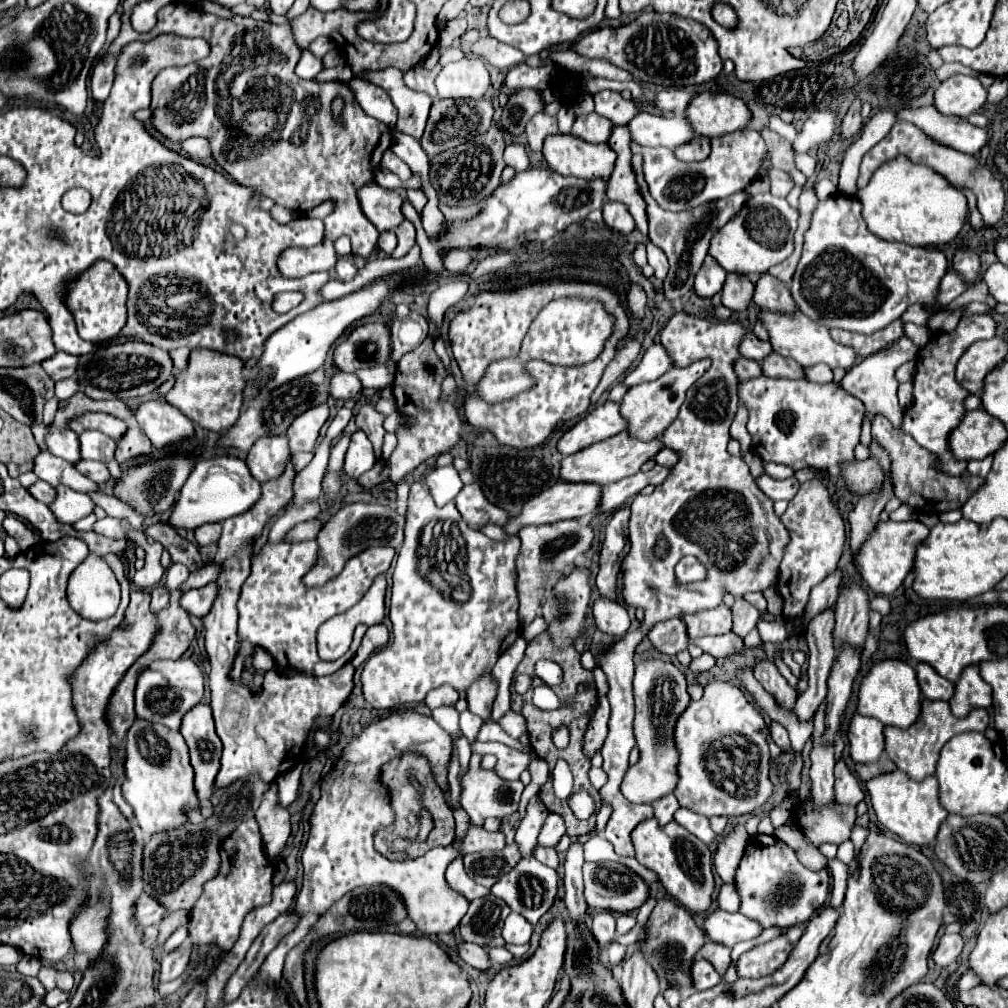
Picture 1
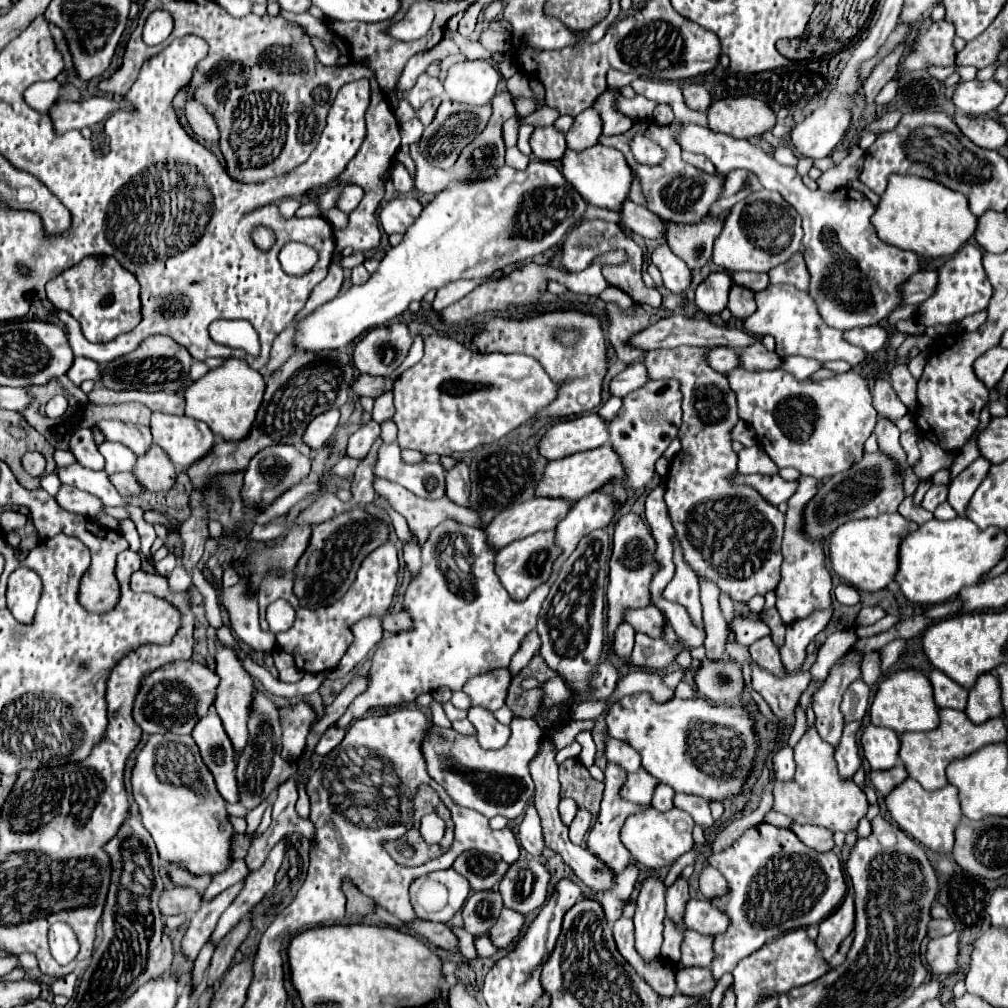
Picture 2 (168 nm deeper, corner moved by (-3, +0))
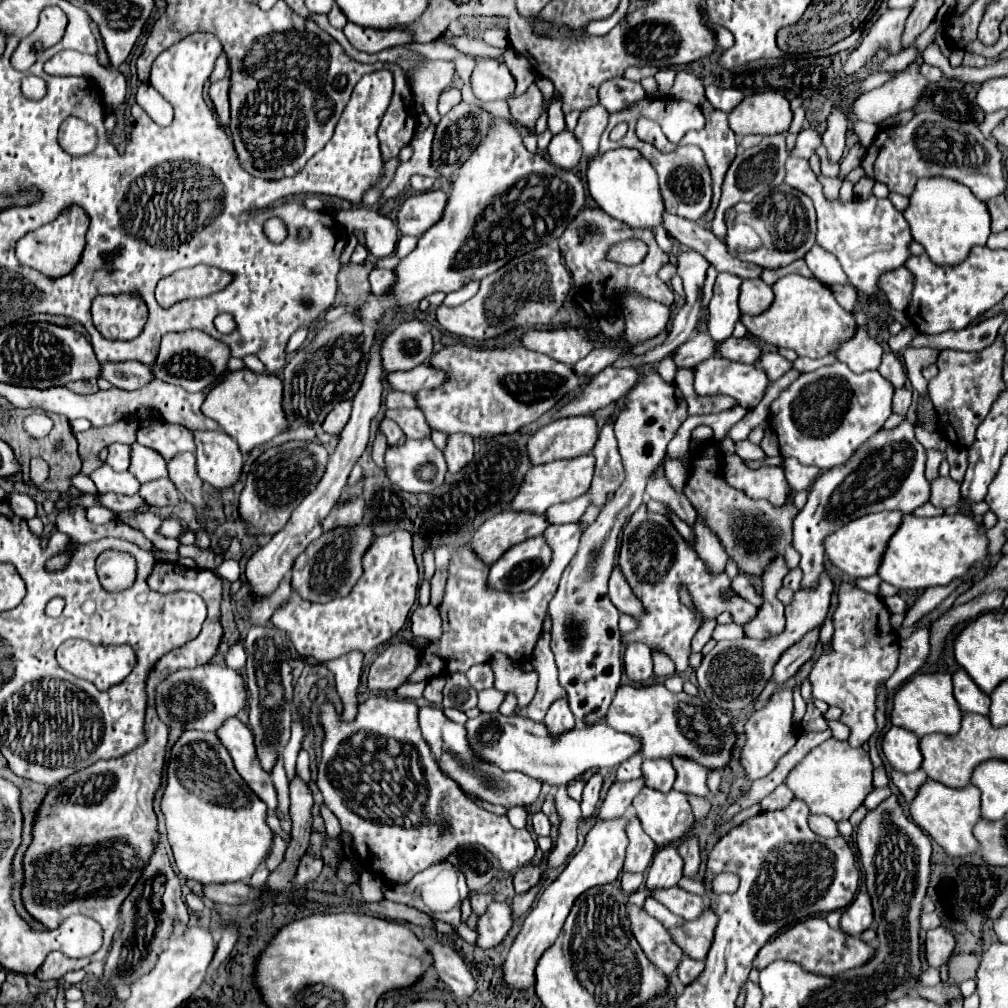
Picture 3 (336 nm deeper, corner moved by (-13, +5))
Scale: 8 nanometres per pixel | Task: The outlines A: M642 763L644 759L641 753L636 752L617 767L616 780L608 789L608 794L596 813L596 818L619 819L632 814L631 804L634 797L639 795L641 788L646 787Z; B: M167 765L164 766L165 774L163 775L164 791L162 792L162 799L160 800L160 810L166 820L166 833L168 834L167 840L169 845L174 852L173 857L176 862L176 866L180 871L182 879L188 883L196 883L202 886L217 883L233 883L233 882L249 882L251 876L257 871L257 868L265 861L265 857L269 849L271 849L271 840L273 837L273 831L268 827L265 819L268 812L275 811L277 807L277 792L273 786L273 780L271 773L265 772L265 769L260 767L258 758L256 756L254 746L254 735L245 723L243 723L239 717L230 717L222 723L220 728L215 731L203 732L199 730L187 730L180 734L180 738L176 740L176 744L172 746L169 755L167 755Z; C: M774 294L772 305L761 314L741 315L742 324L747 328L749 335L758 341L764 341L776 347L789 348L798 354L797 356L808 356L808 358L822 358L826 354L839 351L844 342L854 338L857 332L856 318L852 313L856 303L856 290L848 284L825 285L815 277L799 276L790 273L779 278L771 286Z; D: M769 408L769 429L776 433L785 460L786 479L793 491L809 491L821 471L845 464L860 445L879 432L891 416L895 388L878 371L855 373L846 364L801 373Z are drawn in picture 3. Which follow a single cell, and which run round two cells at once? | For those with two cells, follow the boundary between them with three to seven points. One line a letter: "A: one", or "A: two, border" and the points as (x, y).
A: two, border (642, 777), (628, 779), (615, 781)
B: two, border (215, 731), (217, 739), (229, 753), (234, 769), (263, 802), (268, 811)
C: two, border (827, 285), (834, 298), (847, 311), (851, 312)
D: two, border (785, 459), (787, 457), (795, 457), (801, 463), (815, 465), (821, 470)

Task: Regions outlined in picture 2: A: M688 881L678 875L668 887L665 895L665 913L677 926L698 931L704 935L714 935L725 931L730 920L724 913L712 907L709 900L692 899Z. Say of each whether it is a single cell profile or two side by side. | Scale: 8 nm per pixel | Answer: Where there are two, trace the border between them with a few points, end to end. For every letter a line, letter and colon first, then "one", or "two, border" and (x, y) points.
A: two, border (690, 898), (685, 902), (682, 910), (681, 921), (683, 926)

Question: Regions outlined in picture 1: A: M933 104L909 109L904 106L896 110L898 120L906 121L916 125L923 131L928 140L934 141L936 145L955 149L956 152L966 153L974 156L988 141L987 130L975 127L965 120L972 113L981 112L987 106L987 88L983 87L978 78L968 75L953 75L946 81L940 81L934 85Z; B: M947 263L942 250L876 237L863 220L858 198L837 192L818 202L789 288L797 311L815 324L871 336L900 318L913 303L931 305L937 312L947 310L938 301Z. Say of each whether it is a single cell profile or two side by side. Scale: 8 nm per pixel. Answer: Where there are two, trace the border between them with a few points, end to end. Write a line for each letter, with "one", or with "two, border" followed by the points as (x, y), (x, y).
A: two, border (932, 105), (942, 113), (962, 116), (964, 118)
B: one

